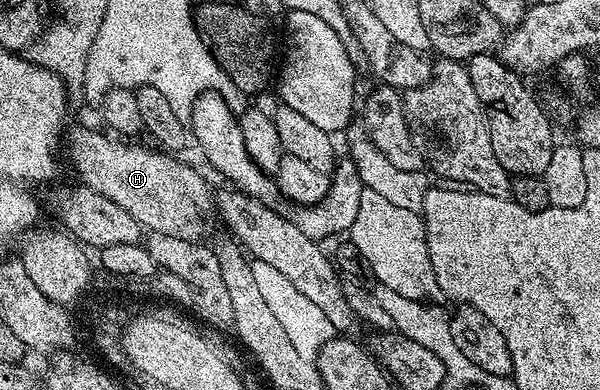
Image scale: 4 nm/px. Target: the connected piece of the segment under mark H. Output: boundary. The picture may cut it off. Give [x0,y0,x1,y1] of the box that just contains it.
[65,124,213,241]

